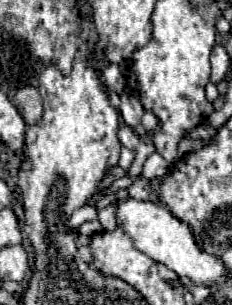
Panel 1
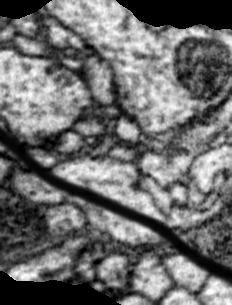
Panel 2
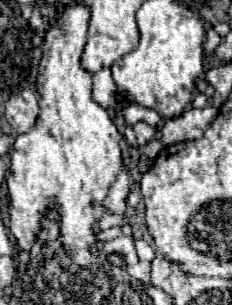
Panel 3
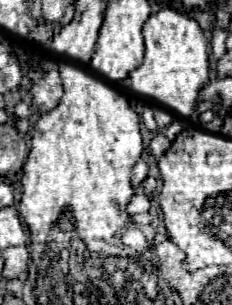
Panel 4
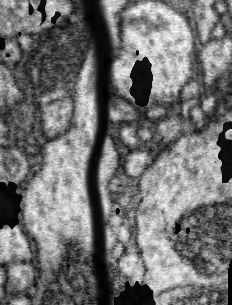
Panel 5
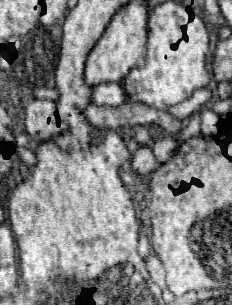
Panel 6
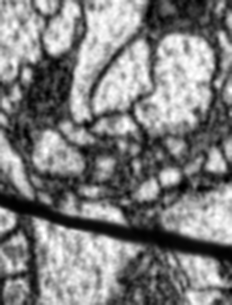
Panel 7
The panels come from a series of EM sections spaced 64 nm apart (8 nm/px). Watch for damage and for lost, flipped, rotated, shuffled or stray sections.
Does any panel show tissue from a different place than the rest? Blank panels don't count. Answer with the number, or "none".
none

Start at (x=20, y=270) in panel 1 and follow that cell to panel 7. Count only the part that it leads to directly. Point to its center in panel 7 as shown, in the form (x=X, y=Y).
(x=16, y=290)

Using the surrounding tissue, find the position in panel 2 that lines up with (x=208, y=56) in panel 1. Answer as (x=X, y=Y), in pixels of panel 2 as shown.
(x=28, y=58)

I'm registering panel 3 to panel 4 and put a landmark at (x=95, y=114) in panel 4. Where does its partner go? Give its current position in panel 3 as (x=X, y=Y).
(x=77, y=131)

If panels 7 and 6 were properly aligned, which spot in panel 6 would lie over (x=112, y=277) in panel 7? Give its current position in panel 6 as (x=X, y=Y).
(x=94, y=280)

